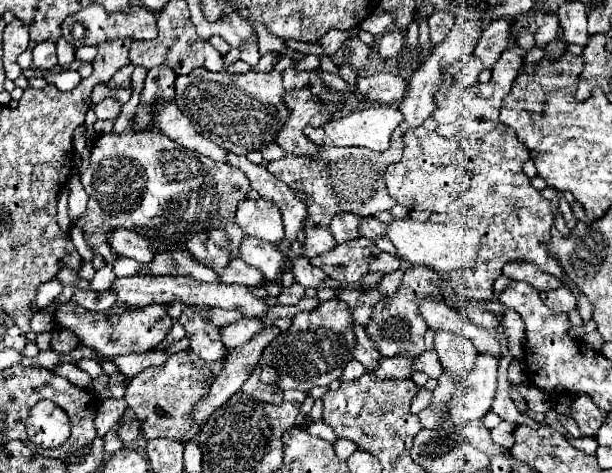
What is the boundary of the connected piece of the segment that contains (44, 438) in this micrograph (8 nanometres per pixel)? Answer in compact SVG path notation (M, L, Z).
M42 399L30 409L26 419L26 433L34 445L58 447L70 435L68 415L54 401Z

